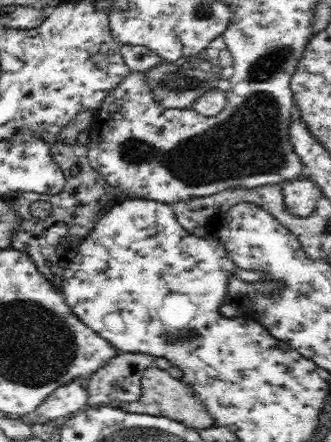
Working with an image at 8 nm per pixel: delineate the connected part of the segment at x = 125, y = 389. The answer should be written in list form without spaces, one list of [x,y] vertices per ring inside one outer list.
[[[120,352],[90,375],[90,379],[86,383],[86,388],[88,388],[87,405],[96,407],[114,403],[114,408],[118,408],[120,402],[136,401],[141,396],[141,377],[144,370],[155,364],[156,357],[154,355]]]

